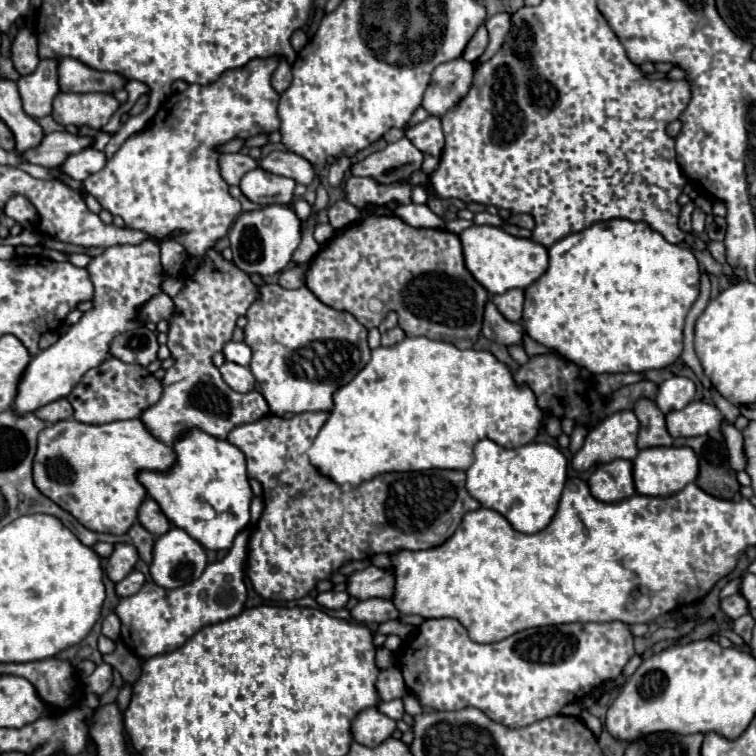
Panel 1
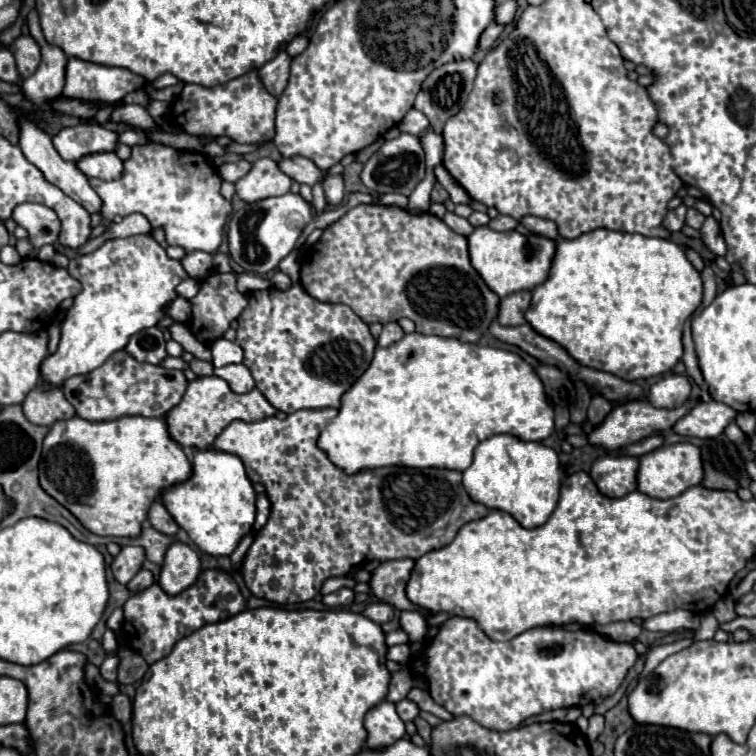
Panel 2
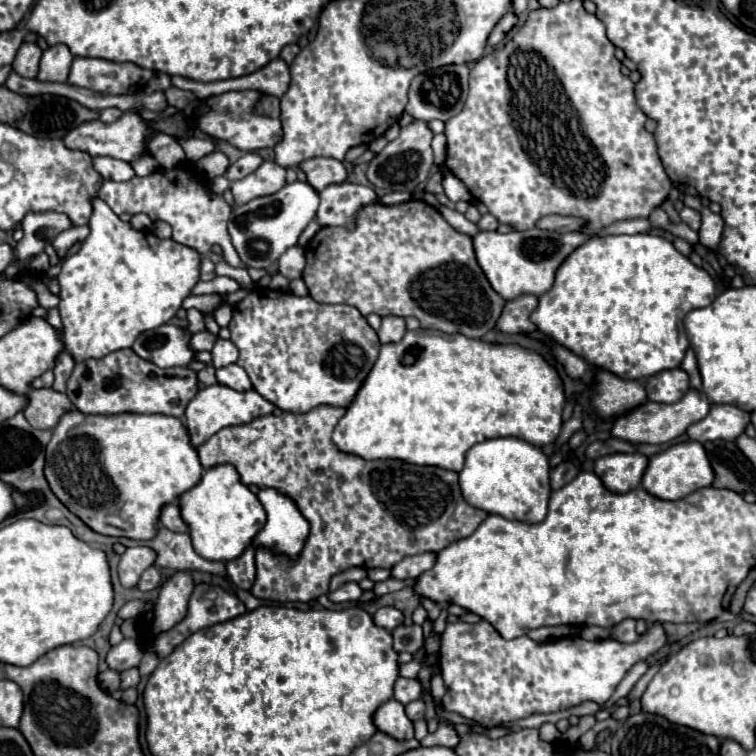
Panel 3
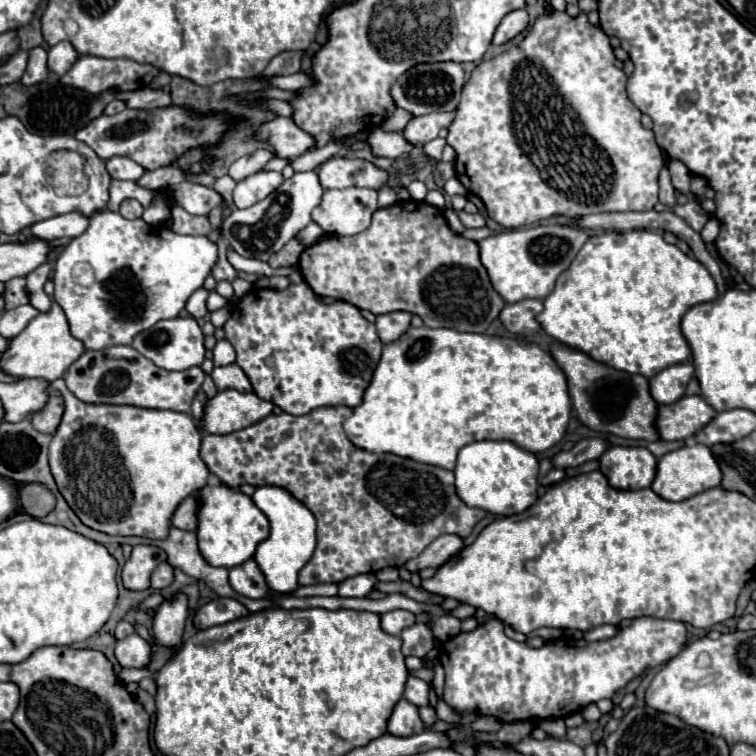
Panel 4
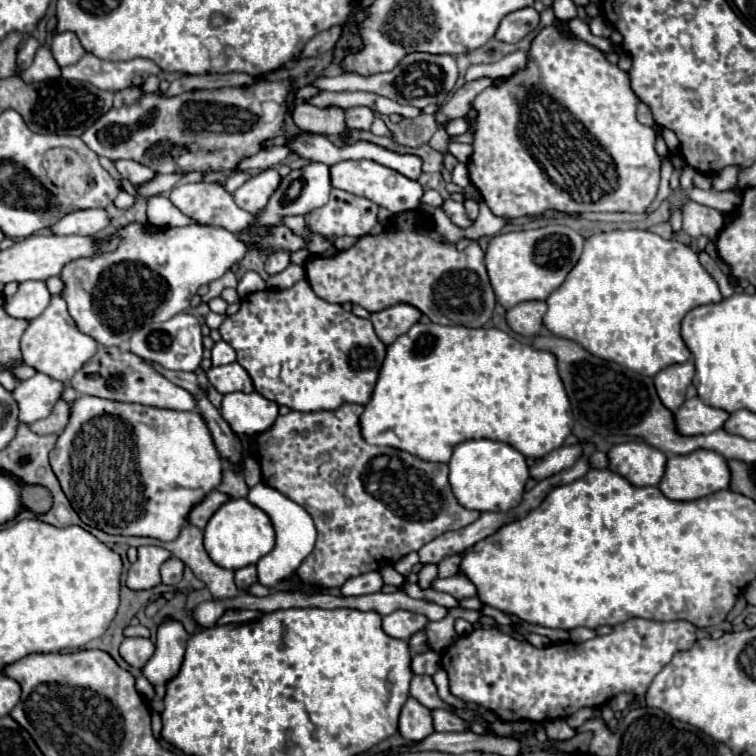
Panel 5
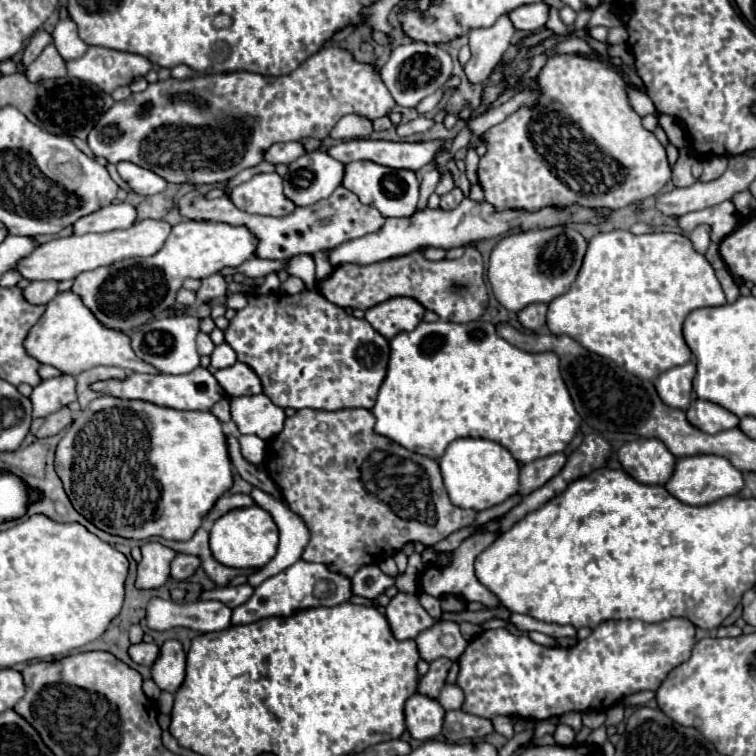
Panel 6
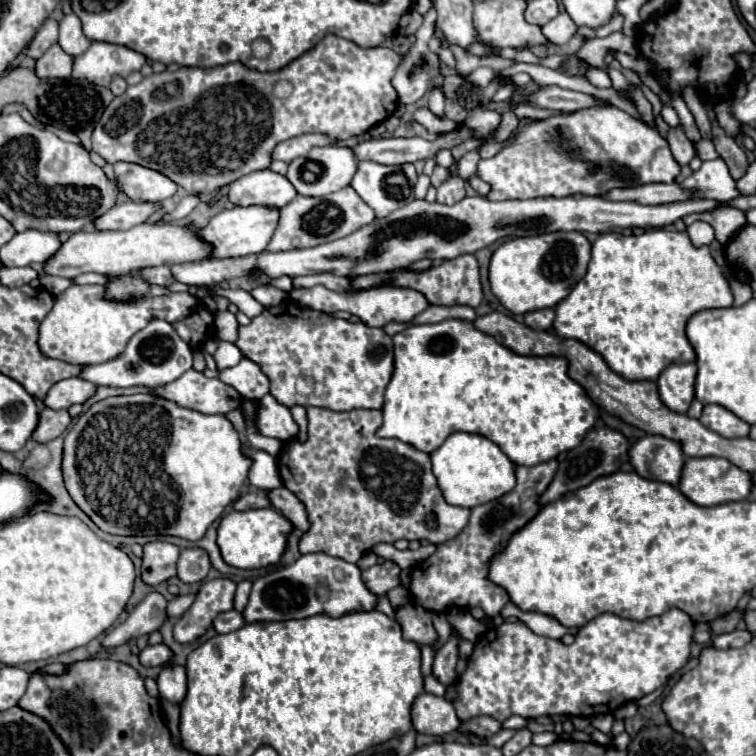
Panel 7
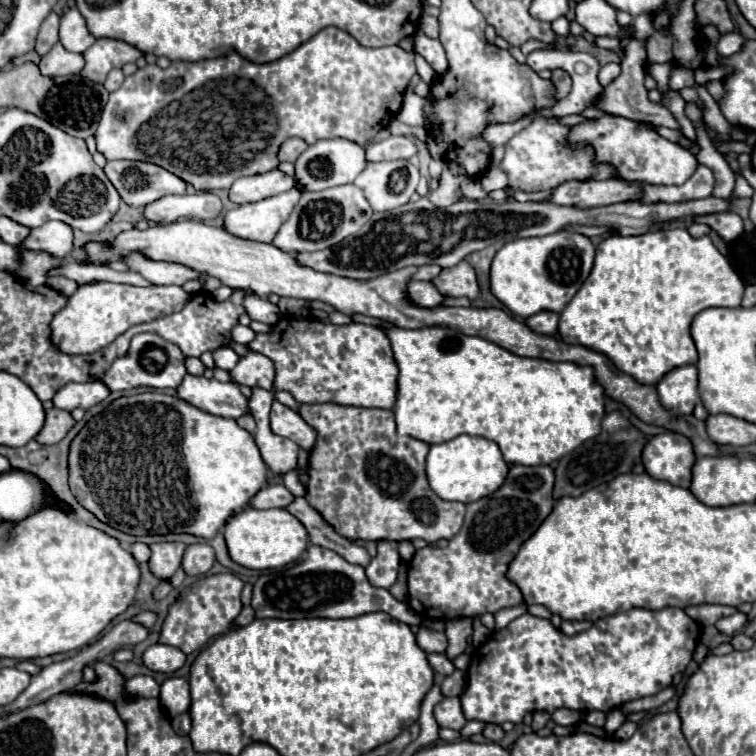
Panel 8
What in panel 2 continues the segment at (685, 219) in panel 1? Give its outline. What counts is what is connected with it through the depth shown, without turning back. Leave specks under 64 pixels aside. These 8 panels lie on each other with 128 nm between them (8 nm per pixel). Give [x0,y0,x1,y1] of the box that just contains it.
[664,204,686,232]

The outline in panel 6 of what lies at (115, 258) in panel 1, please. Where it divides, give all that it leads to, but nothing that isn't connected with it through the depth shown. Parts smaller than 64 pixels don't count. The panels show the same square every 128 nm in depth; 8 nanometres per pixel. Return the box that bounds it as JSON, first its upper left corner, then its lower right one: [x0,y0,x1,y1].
[72,220,256,332]

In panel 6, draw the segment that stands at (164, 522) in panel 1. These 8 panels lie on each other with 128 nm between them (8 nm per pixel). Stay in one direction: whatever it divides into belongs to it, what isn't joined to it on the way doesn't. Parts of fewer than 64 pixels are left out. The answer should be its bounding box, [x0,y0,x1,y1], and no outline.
[208,494,254,522]

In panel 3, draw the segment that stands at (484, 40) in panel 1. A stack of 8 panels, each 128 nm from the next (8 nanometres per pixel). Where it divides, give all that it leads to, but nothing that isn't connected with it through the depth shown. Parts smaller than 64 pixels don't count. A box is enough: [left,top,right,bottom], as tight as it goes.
[488,12,518,46]

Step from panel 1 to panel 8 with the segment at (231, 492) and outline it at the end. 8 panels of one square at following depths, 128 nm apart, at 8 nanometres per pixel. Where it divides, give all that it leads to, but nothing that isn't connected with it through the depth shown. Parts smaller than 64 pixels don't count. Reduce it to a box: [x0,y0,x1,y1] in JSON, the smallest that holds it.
[224,508,310,570]

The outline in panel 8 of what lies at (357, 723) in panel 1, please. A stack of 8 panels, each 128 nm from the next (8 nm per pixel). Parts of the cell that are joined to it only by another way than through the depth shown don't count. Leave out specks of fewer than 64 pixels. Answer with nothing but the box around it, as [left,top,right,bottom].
[434,698,466,730]

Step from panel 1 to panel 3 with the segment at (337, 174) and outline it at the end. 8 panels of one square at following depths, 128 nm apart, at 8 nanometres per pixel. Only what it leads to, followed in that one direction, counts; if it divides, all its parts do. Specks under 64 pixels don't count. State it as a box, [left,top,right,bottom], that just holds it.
[316,184,378,226]

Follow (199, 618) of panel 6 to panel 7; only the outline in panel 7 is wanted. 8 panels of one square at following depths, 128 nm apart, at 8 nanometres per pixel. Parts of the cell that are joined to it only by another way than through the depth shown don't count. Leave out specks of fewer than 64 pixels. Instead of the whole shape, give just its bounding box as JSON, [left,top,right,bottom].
[102,592,246,648]

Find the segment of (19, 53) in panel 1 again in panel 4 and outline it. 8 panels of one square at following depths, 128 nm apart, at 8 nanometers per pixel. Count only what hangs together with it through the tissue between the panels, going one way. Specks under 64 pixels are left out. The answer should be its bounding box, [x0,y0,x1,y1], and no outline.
[22,48,50,86]

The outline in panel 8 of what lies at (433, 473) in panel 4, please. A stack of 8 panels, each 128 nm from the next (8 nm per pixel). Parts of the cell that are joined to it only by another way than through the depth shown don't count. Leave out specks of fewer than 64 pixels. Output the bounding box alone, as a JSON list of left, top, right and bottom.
[300,402,466,542]

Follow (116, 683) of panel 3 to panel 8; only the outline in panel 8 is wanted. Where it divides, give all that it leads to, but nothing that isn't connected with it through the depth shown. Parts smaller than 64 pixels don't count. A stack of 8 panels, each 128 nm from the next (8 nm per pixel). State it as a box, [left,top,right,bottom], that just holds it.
[160,678,190,716]

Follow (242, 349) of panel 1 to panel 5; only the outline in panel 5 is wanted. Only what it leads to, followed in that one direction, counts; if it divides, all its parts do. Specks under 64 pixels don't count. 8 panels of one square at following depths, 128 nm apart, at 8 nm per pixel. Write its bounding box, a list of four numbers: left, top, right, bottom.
[212,340,236,366]

